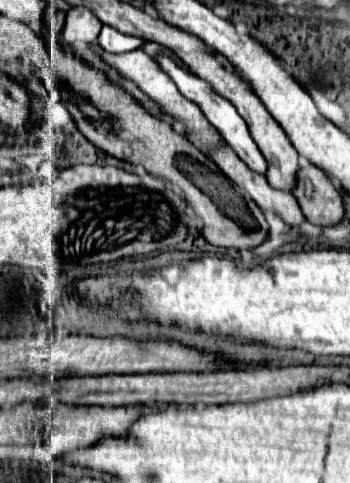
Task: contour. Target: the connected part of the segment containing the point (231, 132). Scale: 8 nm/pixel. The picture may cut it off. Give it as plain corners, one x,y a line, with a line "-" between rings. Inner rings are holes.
158,51
156,55
154,55
154,61
158,61
158,65
160,65
160,69
176,83
176,87
178,87
178,91
186,97
186,99
190,99
190,101
194,101
198,107
200,107
200,111
204,113
204,117
214,125
214,129
222,135
222,137
226,137
226,141
230,141
230,145
234,147
234,151
240,155
240,159
242,161
246,161
246,165
250,167
250,169
254,169
254,171
258,171
258,173
266,173
266,159
262,157
262,153
260,153
260,149
258,149
258,145
254,143
254,139
250,137
250,131
248,131
248,125
246,125
246,121
238,115
238,111
236,111
236,107
228,101
228,99
224,99
208,81
204,81
204,79
200,79
200,77
196,77
194,73
190,73
190,71
186,71
186,69
182,69
168,53
164,53
164,51

